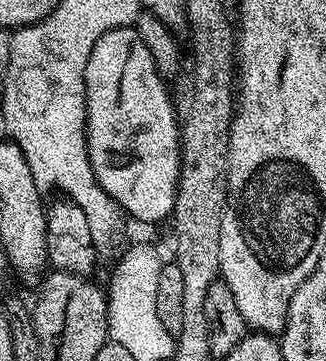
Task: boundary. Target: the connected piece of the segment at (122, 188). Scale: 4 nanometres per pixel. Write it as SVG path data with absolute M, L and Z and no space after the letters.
M136 26L116 27L91 49L85 74L85 148L97 184L111 196L126 216L141 223L161 223L170 218L177 196L181 168L181 129L175 99L165 88L166 80L155 69L147 45L137 36Z

